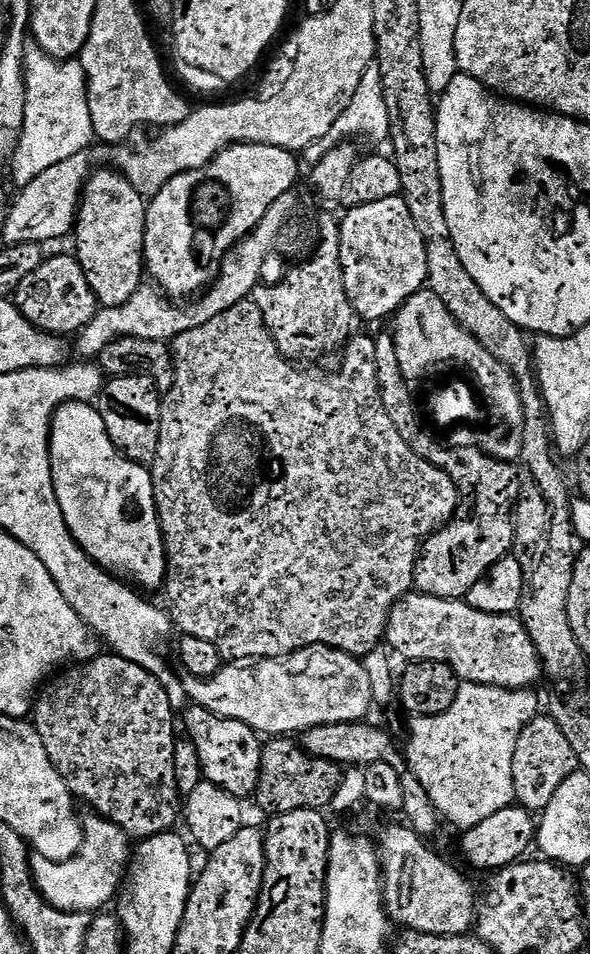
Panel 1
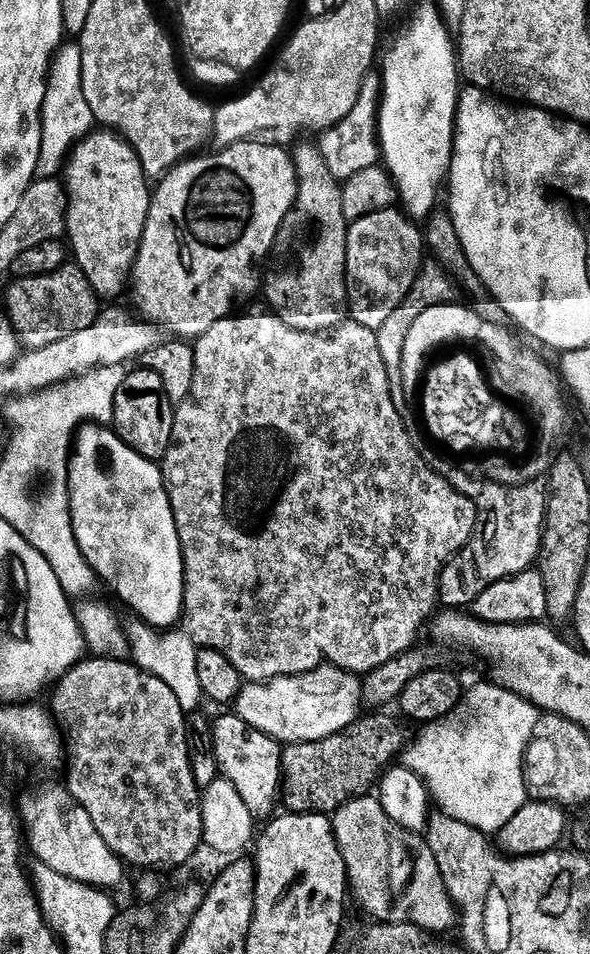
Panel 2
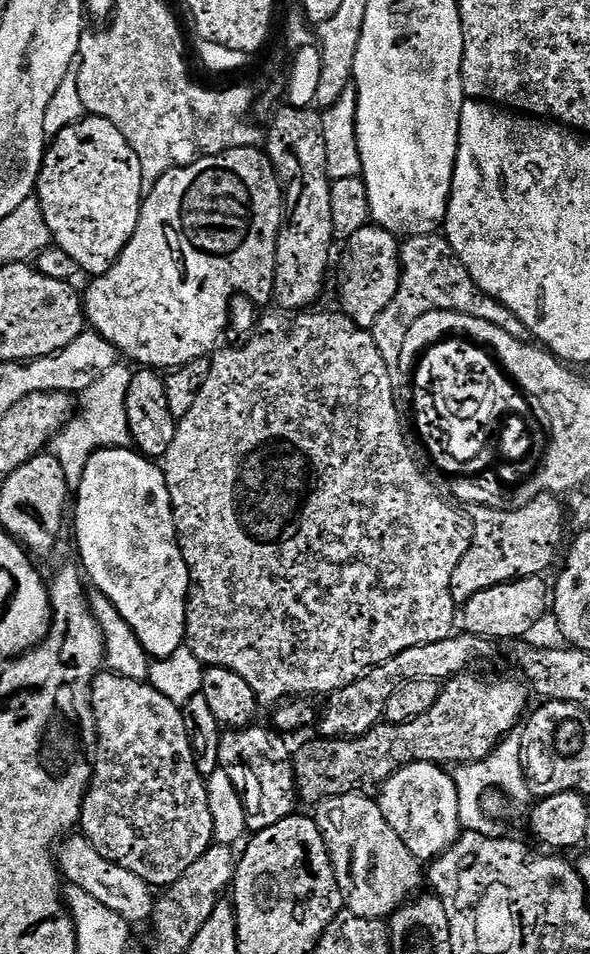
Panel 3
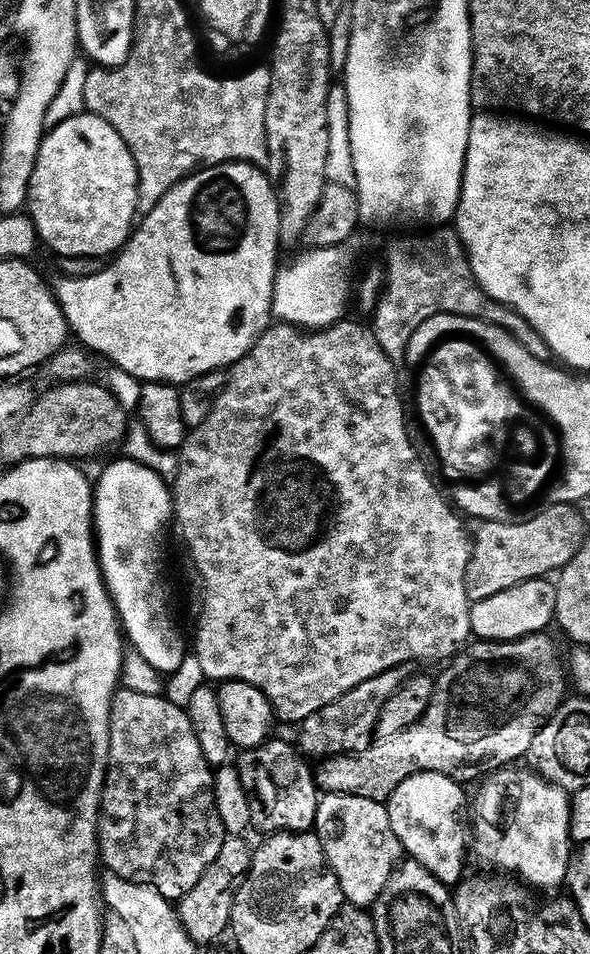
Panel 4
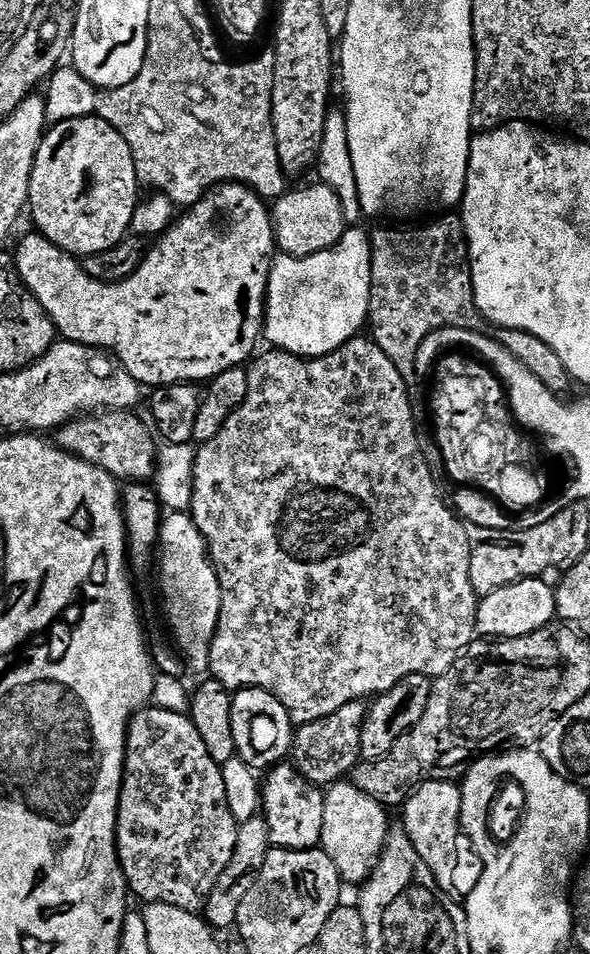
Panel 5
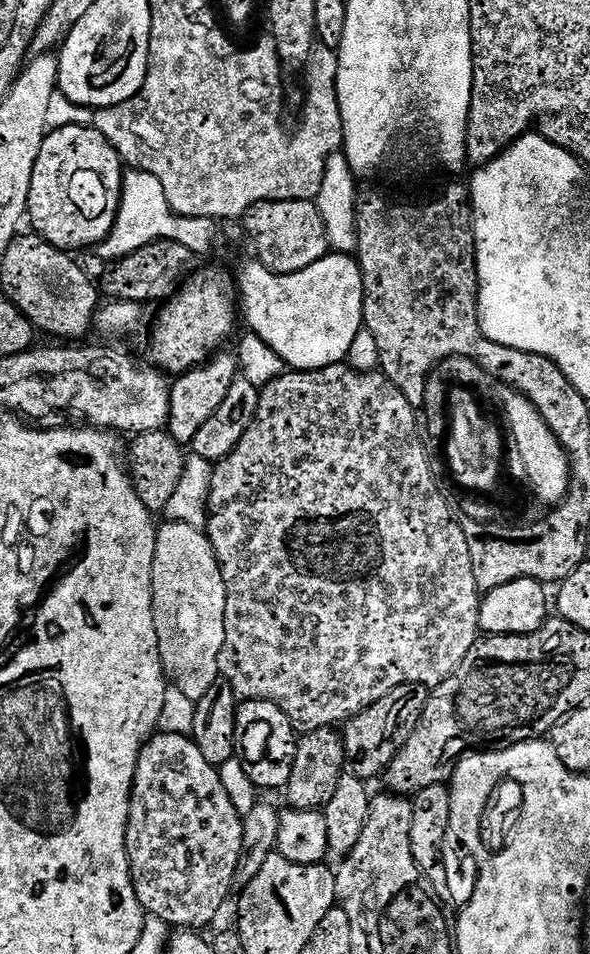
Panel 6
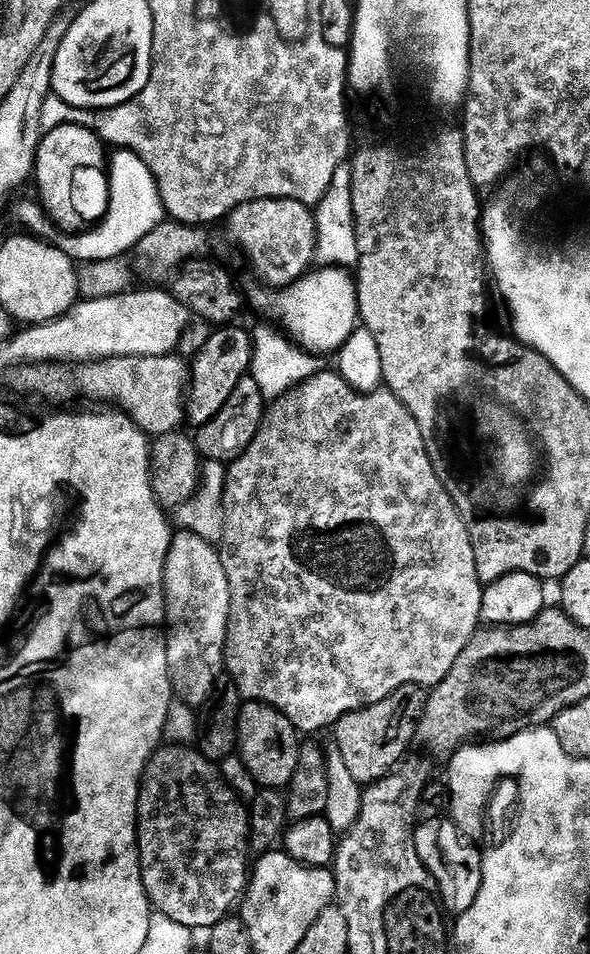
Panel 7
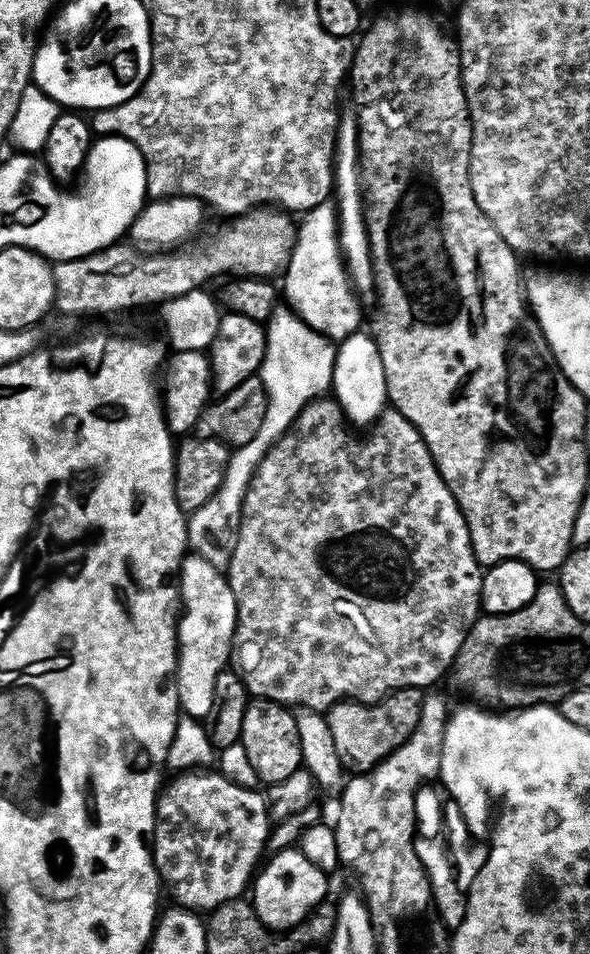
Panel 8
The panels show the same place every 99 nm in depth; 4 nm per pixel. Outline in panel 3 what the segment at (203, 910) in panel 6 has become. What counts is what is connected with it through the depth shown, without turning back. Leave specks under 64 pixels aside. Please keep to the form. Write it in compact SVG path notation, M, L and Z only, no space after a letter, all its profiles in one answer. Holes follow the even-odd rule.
M109 670L101 671L100 675L92 679L92 709L96 719L98 755L94 760L92 781L88 783L88 792L84 796L84 805L82 806L82 814L78 825L79 831L96 848L102 858L124 867L131 874L136 874L138 878L144 880L148 885L155 886L157 889L160 887L160 890L167 889L169 884L178 882L178 878L182 878L186 874L186 870L190 870L190 866L194 866L194 862L198 862L198 858L202 858L202 854L206 854L206 850L213 847L214 844L212 835L214 818L210 818L208 785L205 777L203 775L200 777L200 772L196 769L198 761L192 747L192 738L187 719L180 706L172 702L170 698L164 697L148 682L132 681L130 678L116 676L114 672Z

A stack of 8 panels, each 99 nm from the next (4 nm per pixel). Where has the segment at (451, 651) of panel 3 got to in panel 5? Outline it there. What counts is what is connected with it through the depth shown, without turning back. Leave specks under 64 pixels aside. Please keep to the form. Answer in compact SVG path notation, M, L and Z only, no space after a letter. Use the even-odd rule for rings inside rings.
M355 700L326 718L318 718L295 729L290 753L291 763L311 784L331 786L343 781L357 764L361 763L360 727L368 716L369 705L364 700Z

